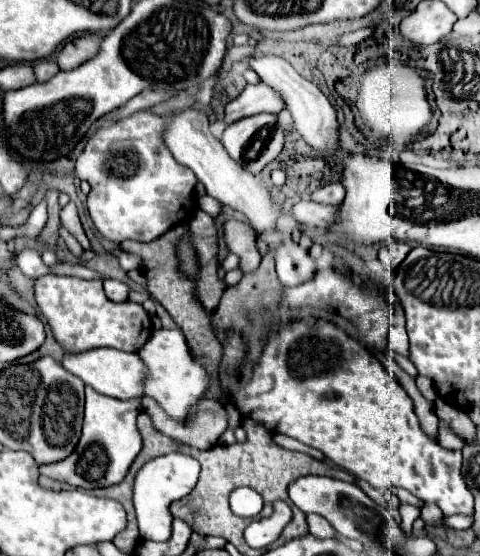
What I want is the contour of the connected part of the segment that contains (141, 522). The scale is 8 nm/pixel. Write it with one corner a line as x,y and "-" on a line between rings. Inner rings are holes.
174,452
166,454
160,458
154,458
152,462
144,464
144,468
138,472
136,482
134,482
134,508
138,516
138,526
140,526
140,536
144,540
168,540
170,538
170,526
172,526
172,514
168,506
174,500
180,500
182,496
190,494
192,488
198,482
200,474
200,464
186,454
-
170,500
170,502
166,502

